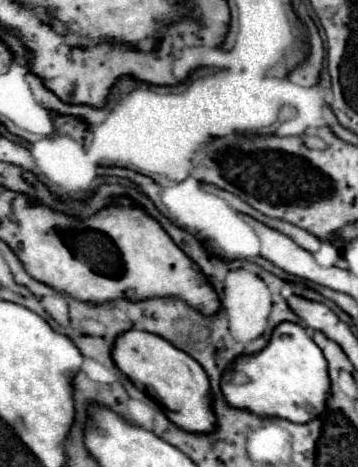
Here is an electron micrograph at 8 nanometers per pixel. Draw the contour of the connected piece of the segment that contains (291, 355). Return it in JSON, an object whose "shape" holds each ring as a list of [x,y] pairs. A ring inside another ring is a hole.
{"shape":[[[284,321],[272,331],[272,337],[262,351],[254,355],[236,357],[236,361],[232,363],[232,369],[224,371],[220,379],[220,389],[222,389],[224,401],[234,409],[244,409],[258,417],[280,417],[294,423],[308,423],[324,411],[324,401],[330,395],[330,379],[326,373],[326,359],[320,347],[306,333],[306,329],[298,323]]]}

